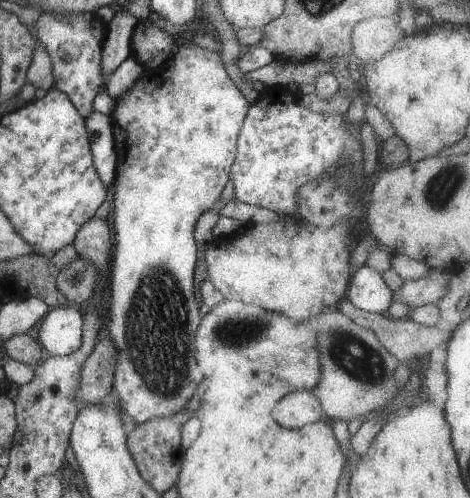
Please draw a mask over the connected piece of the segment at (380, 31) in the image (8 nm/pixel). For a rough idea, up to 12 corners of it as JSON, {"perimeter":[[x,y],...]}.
{"perimeter":[[396,17],[355,24],[356,64],[379,60],[406,36]]}

